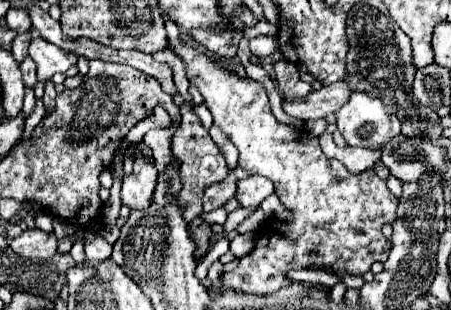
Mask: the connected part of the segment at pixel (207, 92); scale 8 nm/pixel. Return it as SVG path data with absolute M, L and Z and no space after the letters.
M176 44L176 46L170 46L170 50L184 62L186 76L190 84L194 84L198 92L204 96L204 104L212 112L214 124L224 134L228 134L232 144L238 148L240 152L238 166L248 170L250 174L270 178L276 186L276 196L294 214L292 220L284 220L284 222L272 220L260 230L256 248L244 258L240 258L238 266L232 272L226 272L222 276L222 284L226 288L246 292L246 294L270 294L280 290L280 286L290 284L290 280L286 278L288 270L324 268L334 274L350 272L354 276L362 276L364 272L370 270L374 262L386 262L390 240L384 238L382 226L394 222L398 198L388 190L386 182L374 174L374 170L366 170L364 174L354 176L346 170L346 166L340 160L330 160L324 156L316 136L312 136L306 130L294 130L286 124L280 124L270 110L266 90L258 82L250 78L240 78L236 72L226 70L224 66L216 64L210 56L206 56L204 52L188 44Z

